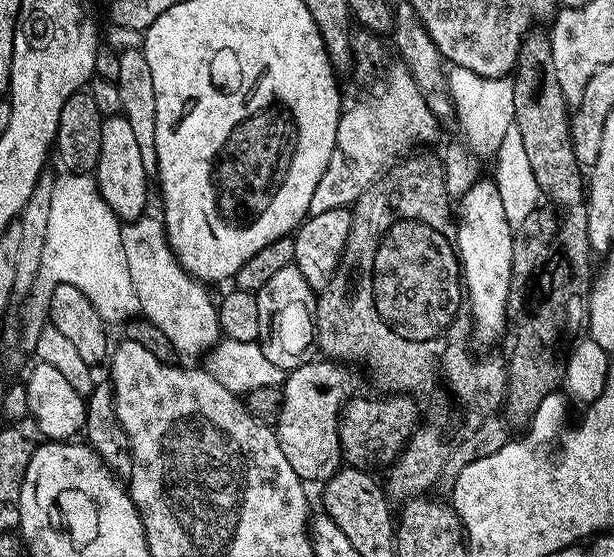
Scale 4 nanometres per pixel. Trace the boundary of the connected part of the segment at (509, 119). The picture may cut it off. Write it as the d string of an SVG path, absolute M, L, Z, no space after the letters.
M452 66L447 69L447 93L451 99L451 105L454 114L457 114L458 126L463 133L464 142L470 153L478 158L491 159L495 157L498 149L501 148L501 142L506 136L506 132L514 125L515 106L513 105L512 86L513 81L509 77L500 79L484 78L472 70L466 70L464 67Z

